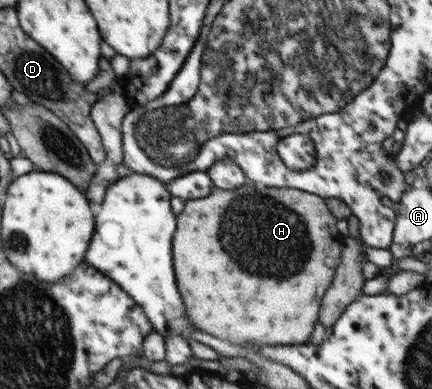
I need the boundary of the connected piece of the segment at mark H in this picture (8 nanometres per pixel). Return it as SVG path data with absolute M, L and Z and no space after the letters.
M245 183L233 190L214 188L206 197L185 200L184 210L177 215L177 228L171 244L173 251L173 268L175 269L178 292L184 302L186 316L195 329L210 333L218 339L236 343L236 345L270 345L292 346L304 344L318 322L322 299L335 276L335 269L341 262L341 249L344 235L337 229L338 219L328 210L324 198L314 193L294 188L274 188Z

